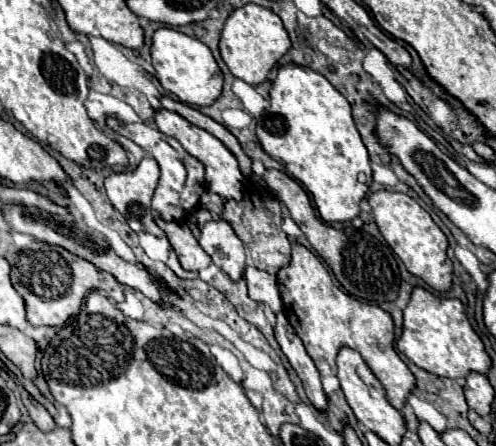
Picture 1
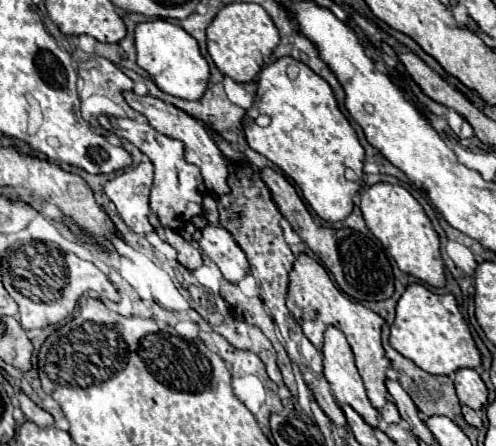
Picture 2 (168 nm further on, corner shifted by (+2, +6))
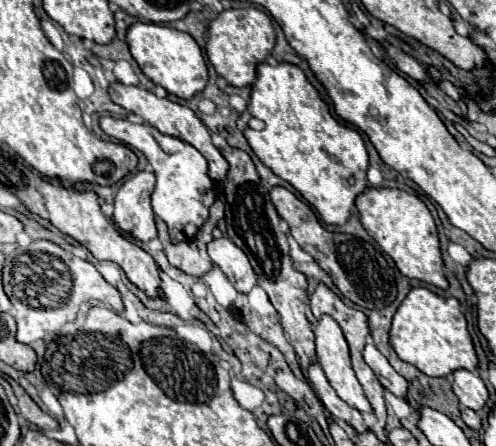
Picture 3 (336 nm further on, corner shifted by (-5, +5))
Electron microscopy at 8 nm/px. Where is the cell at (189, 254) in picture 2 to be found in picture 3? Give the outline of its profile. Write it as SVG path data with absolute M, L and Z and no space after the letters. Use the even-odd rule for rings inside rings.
M156 219L156 229L158 229L158 239L164 247L164 253L168 257L168 263L186 275L202 277L212 269L212 263L204 257L200 257L200 251L194 241L182 241L182 243L170 243L166 223L162 219Z

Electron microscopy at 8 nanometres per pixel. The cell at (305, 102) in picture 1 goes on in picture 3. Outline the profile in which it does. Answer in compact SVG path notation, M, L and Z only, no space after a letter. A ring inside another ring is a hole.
M260 63L256 67L256 81L250 91L246 115L266 123L262 131L240 125L256 157L280 179L288 181L318 211L324 223L344 225L356 195L366 189L368 153L360 133L338 123L302 69L290 63L276 67ZM350 177L354 177L354 185L348 183Z

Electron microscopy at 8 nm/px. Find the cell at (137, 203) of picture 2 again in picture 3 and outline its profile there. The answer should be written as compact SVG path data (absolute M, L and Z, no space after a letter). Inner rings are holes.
M136 173L122 183L114 197L112 221L120 227L120 231L130 233L144 243L158 235L154 225L154 211L150 205L154 181L154 173Z

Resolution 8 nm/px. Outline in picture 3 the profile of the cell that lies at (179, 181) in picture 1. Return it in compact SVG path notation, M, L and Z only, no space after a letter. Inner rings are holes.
M102 117L100 119L100 129L110 135L112 139L118 139L124 145L130 145L134 149L140 149L148 163L154 169L156 175L156 187L152 193L152 209L154 213L168 225L170 241L180 243L180 241L192 241L198 229L204 225L208 219L208 209L216 199L214 193L214 183L208 177L208 163L196 151L190 143L164 135L158 129L154 129L148 123L136 125L130 123L128 119L114 119L114 117Z

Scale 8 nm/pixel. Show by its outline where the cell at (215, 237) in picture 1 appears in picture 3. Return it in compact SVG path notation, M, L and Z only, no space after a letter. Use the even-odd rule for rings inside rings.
M214 239L208 243L208 255L214 265L218 265L224 275L230 279L230 283L240 293L248 293L256 283L258 277L246 257L246 253L236 247L230 239Z

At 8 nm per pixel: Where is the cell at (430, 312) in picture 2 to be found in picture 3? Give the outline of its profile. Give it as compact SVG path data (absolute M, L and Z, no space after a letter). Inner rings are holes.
M426 287L410 289L406 299L400 303L392 319L390 345L402 361L418 367L428 377L446 377L456 369L476 371L478 367L478 357L460 303L454 297L444 299Z

